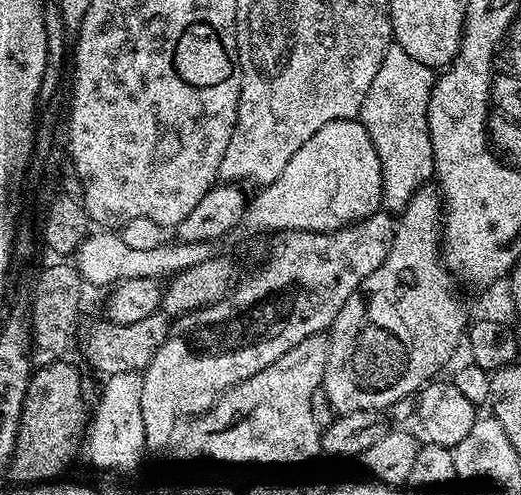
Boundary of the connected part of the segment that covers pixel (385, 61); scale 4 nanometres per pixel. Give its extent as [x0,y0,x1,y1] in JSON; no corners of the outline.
[359,44,436,212]

